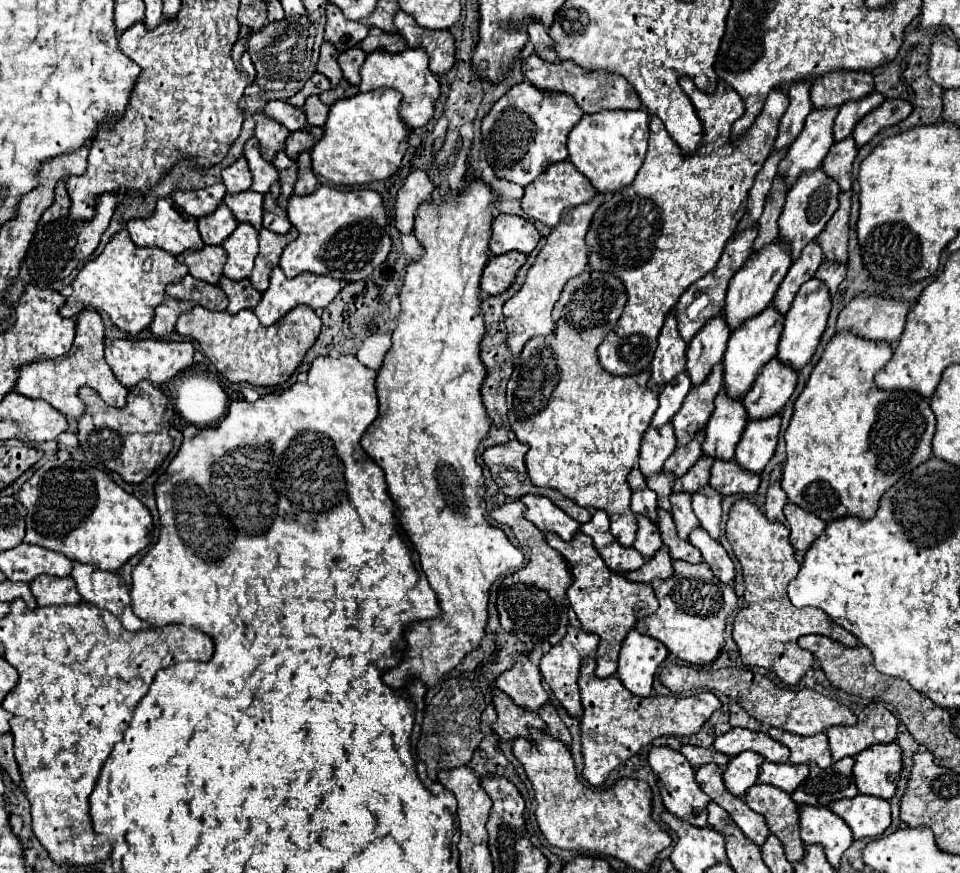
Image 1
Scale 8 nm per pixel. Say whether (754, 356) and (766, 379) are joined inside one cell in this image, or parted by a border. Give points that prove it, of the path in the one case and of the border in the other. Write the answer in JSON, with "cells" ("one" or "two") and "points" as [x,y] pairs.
{"cells":"two","points":[[742,399],[745,397],[745,394],[749,393],[761,368],[774,357],[777,357]]}

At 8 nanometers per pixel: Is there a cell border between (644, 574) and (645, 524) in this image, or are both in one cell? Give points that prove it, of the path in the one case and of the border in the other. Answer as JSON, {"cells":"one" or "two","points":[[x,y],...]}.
{"cells":"two","points":[[646,559],[652,558],[653,554],[655,554],[655,552],[657,552],[657,550],[659,550],[659,548],[661,548],[661,546],[664,545]]}

